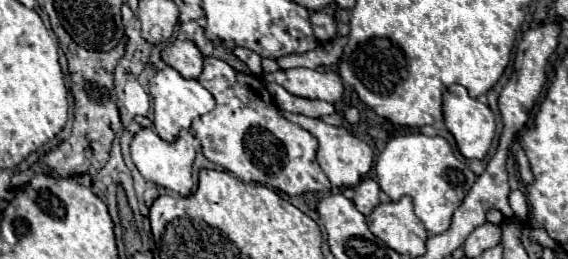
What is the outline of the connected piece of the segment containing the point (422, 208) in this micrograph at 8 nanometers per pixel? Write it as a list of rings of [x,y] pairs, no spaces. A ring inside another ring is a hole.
[[[422,133],[398,134],[390,138],[376,158],[374,170],[380,190],[386,192],[392,202],[398,202],[402,196],[412,198],[414,212],[430,234],[442,234],[450,228],[454,210],[462,204],[476,180],[466,164],[454,156],[454,150],[442,136],[424,136]]]

